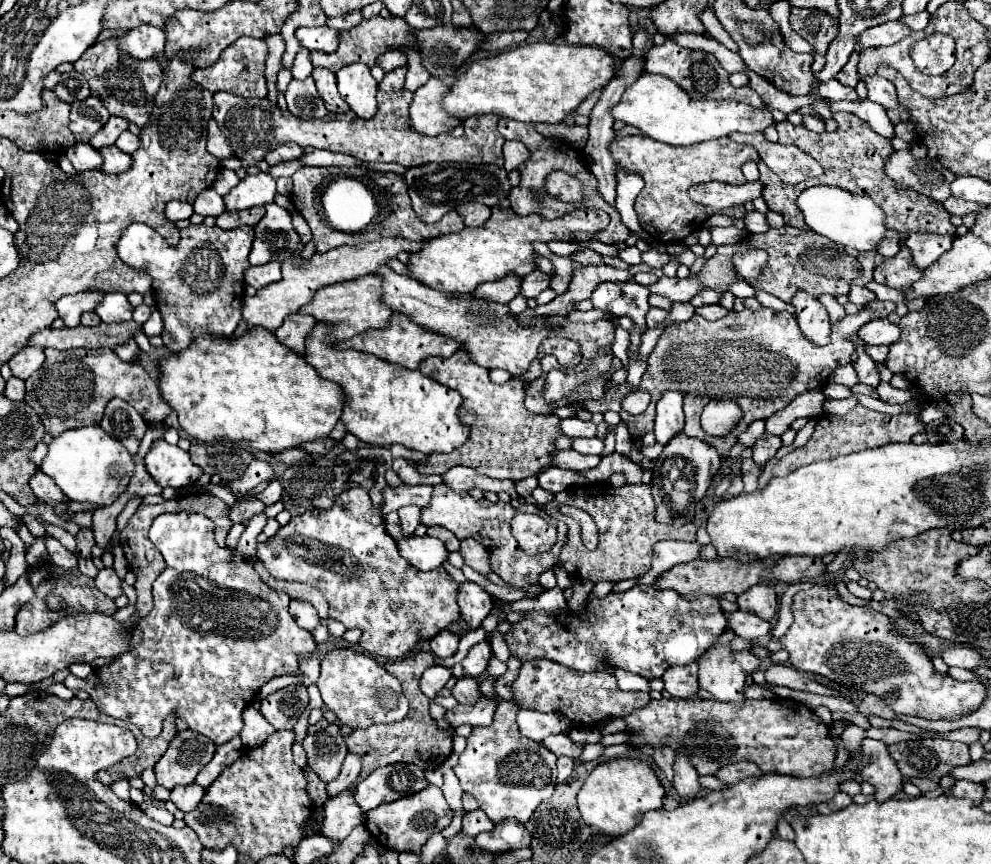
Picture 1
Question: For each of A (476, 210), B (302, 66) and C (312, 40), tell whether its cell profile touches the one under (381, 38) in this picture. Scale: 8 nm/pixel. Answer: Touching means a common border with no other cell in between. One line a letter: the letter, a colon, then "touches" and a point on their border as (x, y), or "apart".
A: apart
B: touches (310, 59)
C: touches (330, 52)

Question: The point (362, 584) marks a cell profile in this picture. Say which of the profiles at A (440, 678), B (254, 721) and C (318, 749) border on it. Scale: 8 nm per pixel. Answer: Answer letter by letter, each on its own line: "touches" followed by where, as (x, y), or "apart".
A: apart
B: apart
C: apart

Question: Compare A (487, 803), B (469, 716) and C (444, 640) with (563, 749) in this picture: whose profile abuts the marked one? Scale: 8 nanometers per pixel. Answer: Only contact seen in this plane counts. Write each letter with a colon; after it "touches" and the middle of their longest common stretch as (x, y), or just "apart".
A: touches (549, 749)
B: apart
C: apart

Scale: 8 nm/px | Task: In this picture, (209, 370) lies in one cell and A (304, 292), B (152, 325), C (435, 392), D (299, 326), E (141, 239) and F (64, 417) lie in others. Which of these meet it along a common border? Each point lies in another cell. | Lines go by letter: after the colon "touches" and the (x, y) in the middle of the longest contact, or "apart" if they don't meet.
A: touches (262, 327)
B: apart
C: touches (328, 379)
D: touches (286, 346)
E: touches (199, 335)
F: touches (162, 397)

